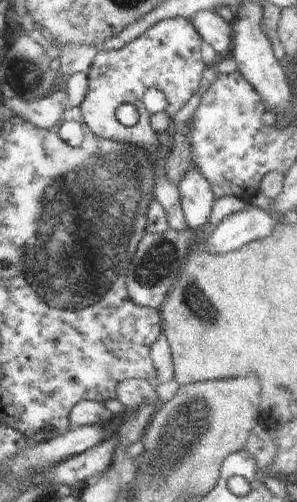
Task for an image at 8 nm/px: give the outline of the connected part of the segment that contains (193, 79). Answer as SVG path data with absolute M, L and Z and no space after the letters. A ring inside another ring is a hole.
M177 16L156 22L137 38L117 50L98 51L98 55L94 57L87 72L88 91L79 105L84 123L94 135L107 140L114 139L120 143L128 143L128 145L136 145L150 153L156 165L153 199L164 207L168 227L174 231L184 230L187 227L180 203L180 193L178 185L166 177L164 159L167 153L163 152L164 137L152 130L150 126L152 113L144 107L142 97L150 87L162 91L168 101L164 112L173 118L199 90L202 72L207 68L202 58L202 41L202 37L198 35L191 21ZM124 103L130 103L138 111L138 122L135 125L124 126L116 118L116 109Z

